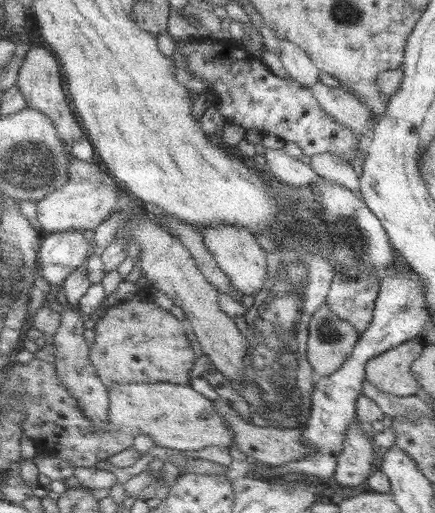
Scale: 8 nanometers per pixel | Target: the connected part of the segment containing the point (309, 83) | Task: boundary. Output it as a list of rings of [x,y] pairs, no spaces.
[[[280,38],[281,59],[292,79],[307,89],[314,89],[320,80],[321,68],[313,61],[306,49],[291,40]]]

